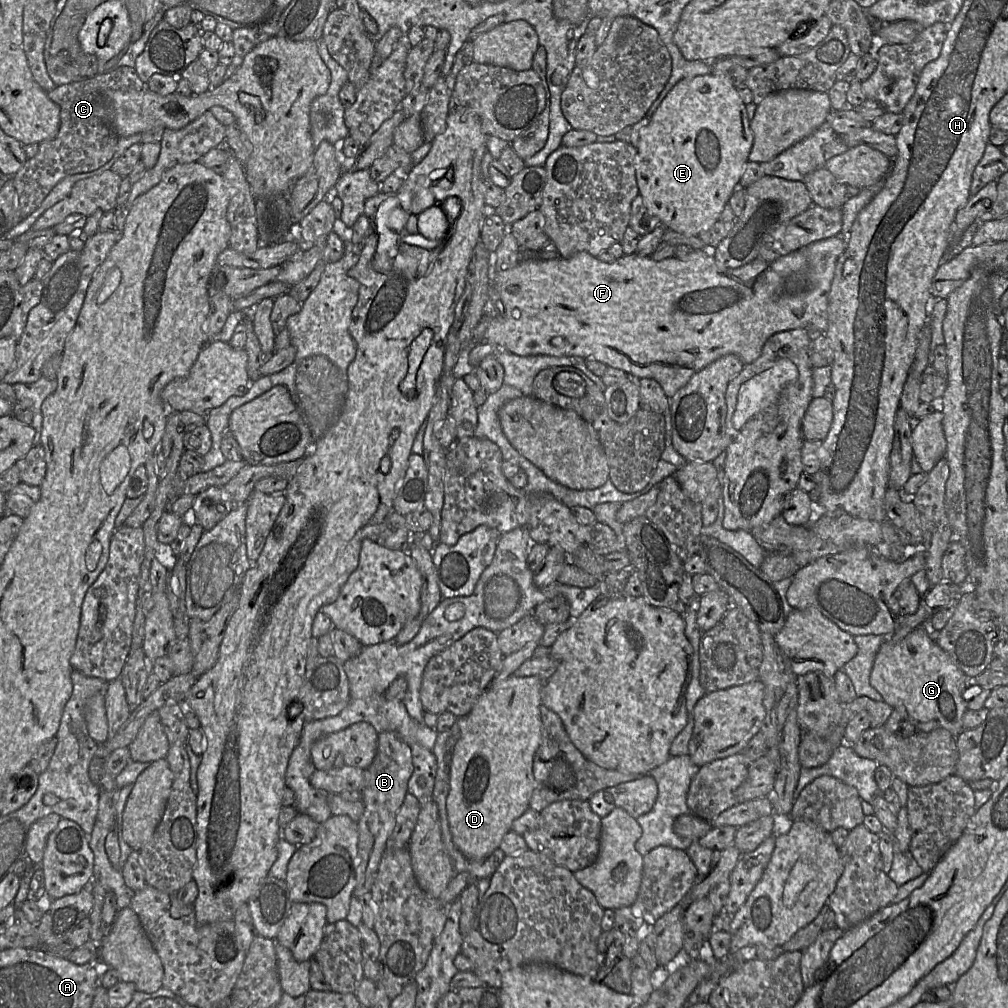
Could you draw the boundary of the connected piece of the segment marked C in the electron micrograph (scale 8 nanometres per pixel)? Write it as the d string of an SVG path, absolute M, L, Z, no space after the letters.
M122 66L106 74L57 86L47 92L49 99L60 108L60 128L57 136L39 144L39 151L29 158L12 177L16 190L15 210L20 222L39 208L52 188L65 177L94 171L113 157L119 136L107 121L107 96L121 89L140 91L144 82L135 68Z

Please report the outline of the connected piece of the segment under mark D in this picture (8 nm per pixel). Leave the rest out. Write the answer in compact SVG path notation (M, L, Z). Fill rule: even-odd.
M512 674L508 678L495 681L478 698L471 711L463 717L458 717L459 738L455 743L451 761L449 764L449 785L450 790L446 799L446 810L448 815L449 829L452 840L456 848L469 860L481 861L488 858L496 849L499 848L503 836L511 831L512 823L529 809L529 802L535 788L535 780L533 776L533 759L536 751L541 745L541 717L540 706L541 693L544 682L538 676L520 677Z

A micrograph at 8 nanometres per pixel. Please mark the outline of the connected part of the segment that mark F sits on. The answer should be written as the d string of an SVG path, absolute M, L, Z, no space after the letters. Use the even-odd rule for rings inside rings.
M841 234L815 241L803 246L772 262L755 258L750 263L739 268L720 268L709 250L693 249L686 258L669 257L660 261L653 260L650 256L639 256L636 253L623 255L614 262L603 262L597 257L582 251L575 253L569 258L555 258L548 260L525 260L520 261L515 267L499 272L495 270L496 253L490 252L489 257L489 284L492 282L497 288L504 305L502 315L491 317L490 324L485 332L484 341L505 349L519 356L549 355L556 357L578 356L584 359L594 359L604 363L607 367L613 367L624 371L629 377L639 380L651 378L656 380L662 387L667 397L672 397L680 388L685 386L690 378L699 370L703 369L716 359L734 354L748 364L757 359L762 352L765 342L775 333L796 328L808 329L810 332L826 333L828 328L828 296L834 272L839 257L847 247L848 238L844 239ZM796 277L805 277L806 287L795 293L786 291L786 281Z

